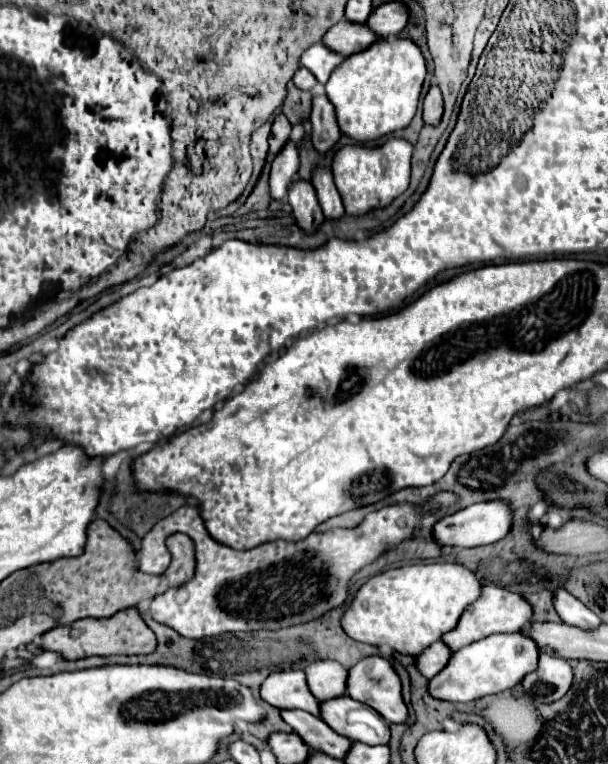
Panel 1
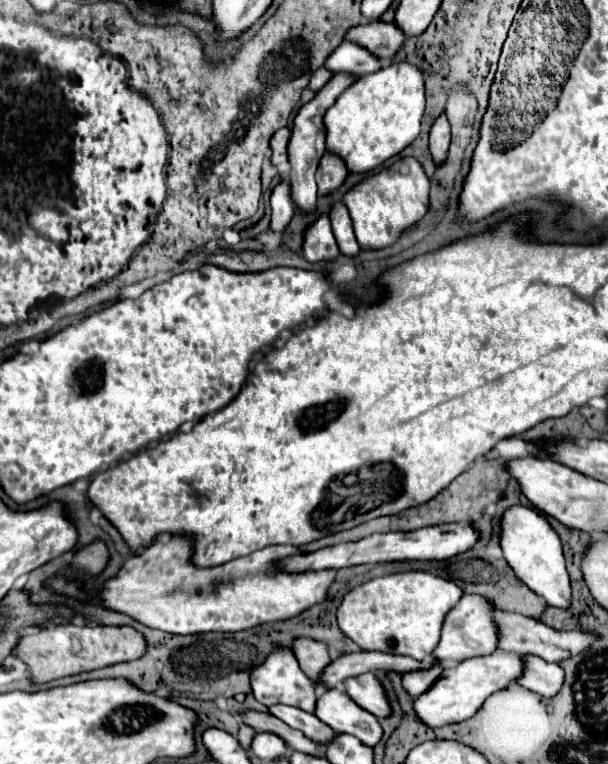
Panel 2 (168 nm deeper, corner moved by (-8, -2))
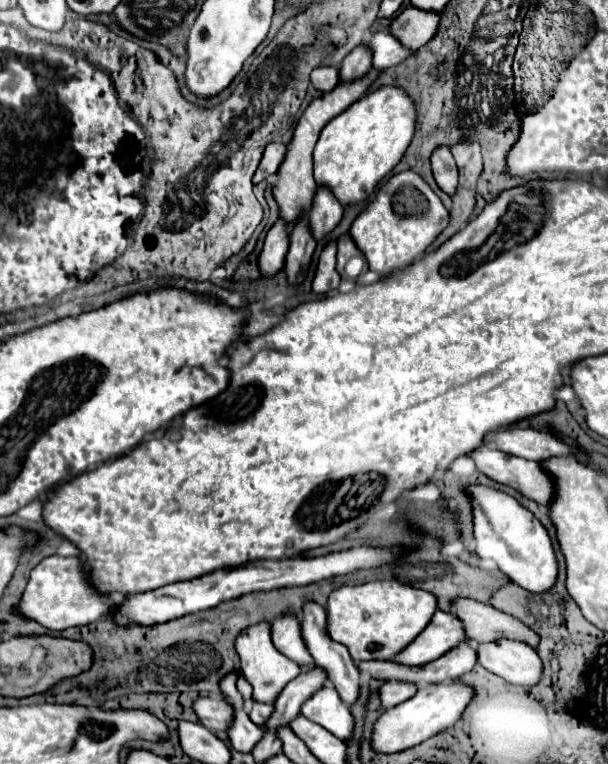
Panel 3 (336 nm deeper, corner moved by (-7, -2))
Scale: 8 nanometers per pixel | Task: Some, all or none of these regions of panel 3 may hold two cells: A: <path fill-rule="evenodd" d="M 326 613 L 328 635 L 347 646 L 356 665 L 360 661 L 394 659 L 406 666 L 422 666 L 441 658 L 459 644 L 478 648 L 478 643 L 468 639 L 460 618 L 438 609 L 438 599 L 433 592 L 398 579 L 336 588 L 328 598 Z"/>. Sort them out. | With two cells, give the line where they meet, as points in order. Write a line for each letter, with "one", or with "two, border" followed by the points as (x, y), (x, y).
A: two, border (437, 608), (428, 624), (418, 636), (393, 658)

